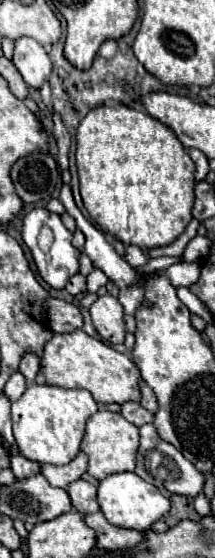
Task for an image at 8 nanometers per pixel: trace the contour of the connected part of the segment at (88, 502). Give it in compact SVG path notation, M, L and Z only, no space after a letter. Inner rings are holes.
M76 480L72 482L66 492L70 494L70 500L72 500L72 506L82 512L82 514L90 514L90 512L98 512L100 510L100 504L98 504L98 498L96 498L96 486L86 482L86 480Z

